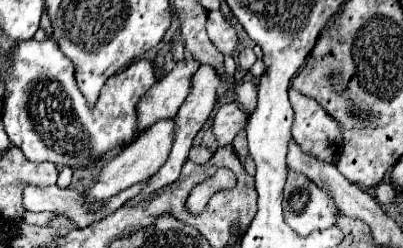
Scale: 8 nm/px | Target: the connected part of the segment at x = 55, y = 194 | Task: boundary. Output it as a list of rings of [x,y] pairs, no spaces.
[[[148,180],[130,186],[128,190],[122,190],[122,194],[116,194],[116,198],[108,198],[108,202],[96,202],[96,206],[84,206],[84,198],[76,190],[62,190],[58,186],[46,186],[46,188],[34,188],[26,186],[24,190],[24,208],[32,212],[50,210],[56,214],[64,214],[68,220],[80,226],[90,226],[92,222],[100,222],[100,218],[106,218],[108,214],[116,212],[126,200],[134,198],[144,190]]]

